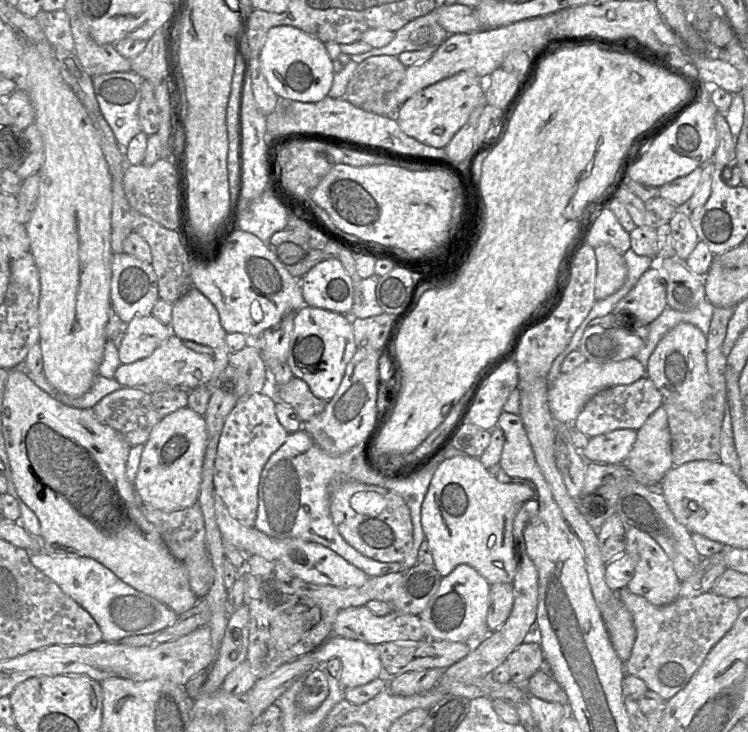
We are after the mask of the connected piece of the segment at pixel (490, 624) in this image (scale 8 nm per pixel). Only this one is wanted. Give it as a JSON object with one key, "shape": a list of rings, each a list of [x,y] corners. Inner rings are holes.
{"shape":[[[511,583],[491,585],[489,609],[486,618],[487,634],[499,629],[509,618],[515,600],[515,591]]]}

